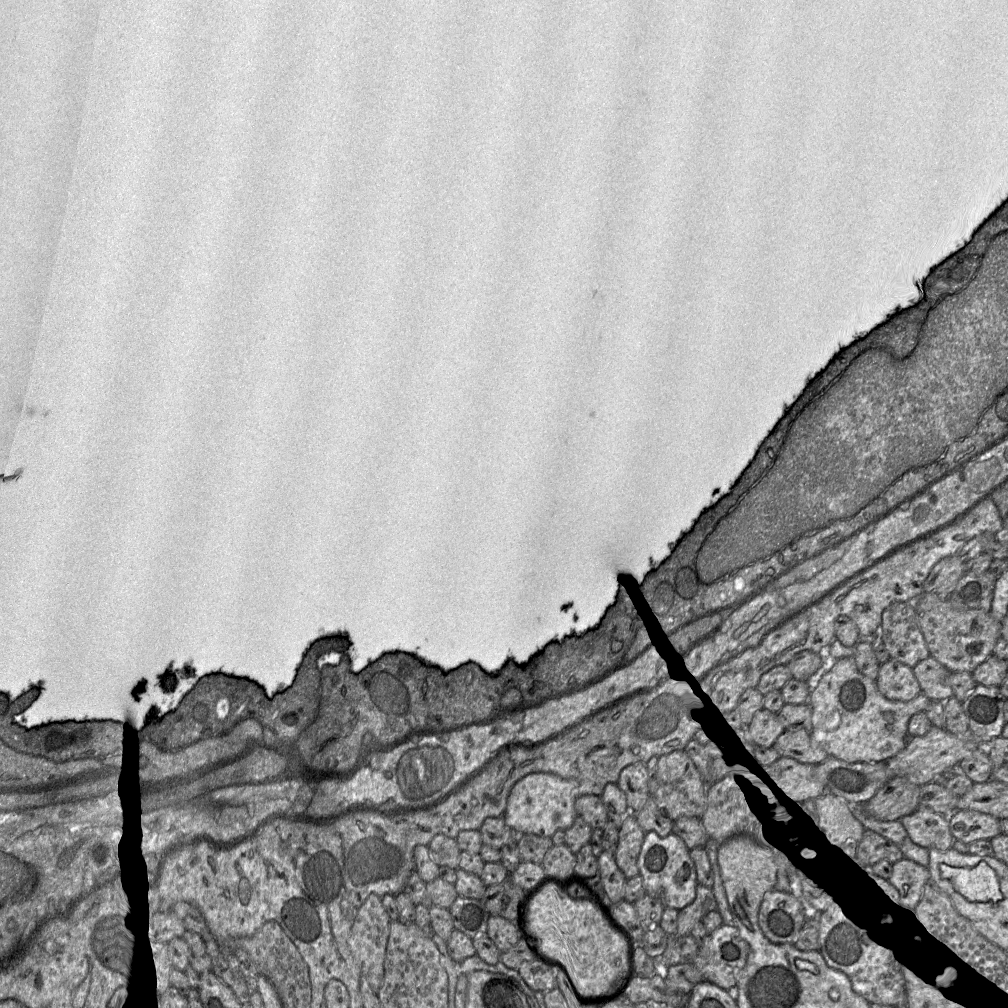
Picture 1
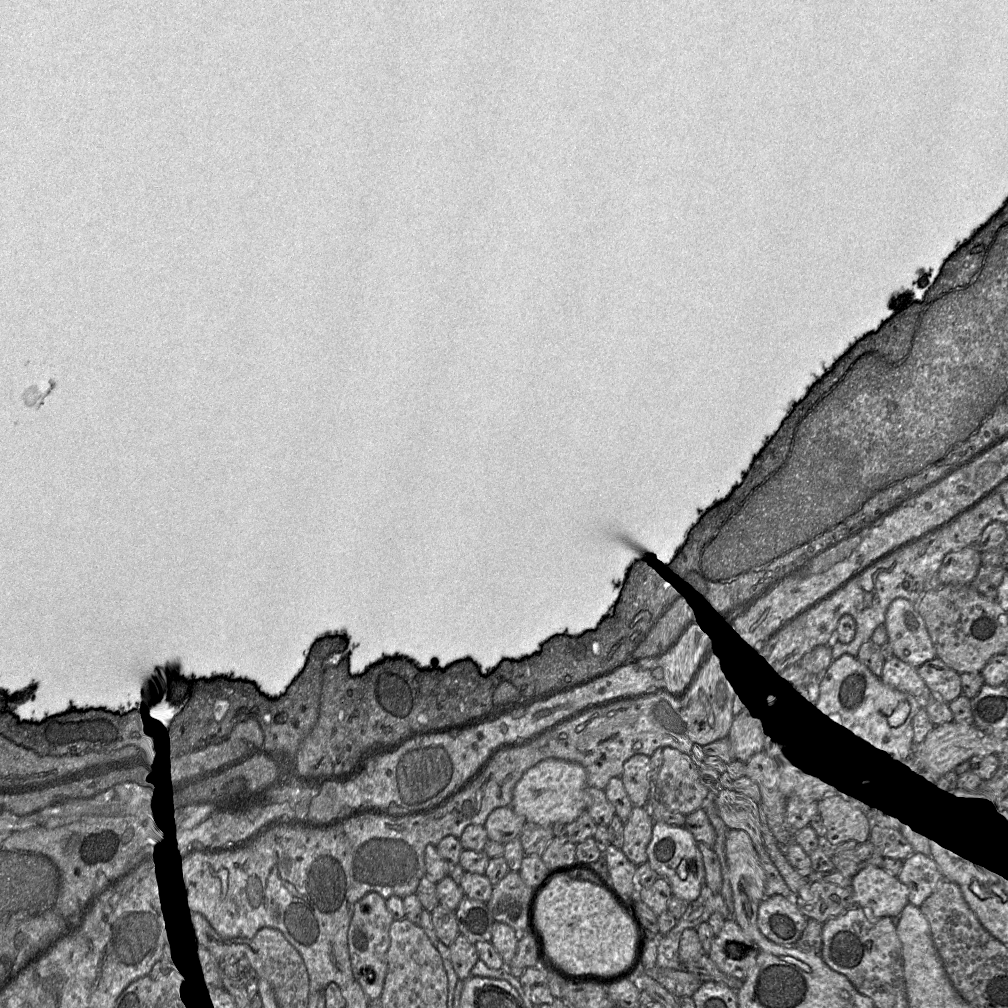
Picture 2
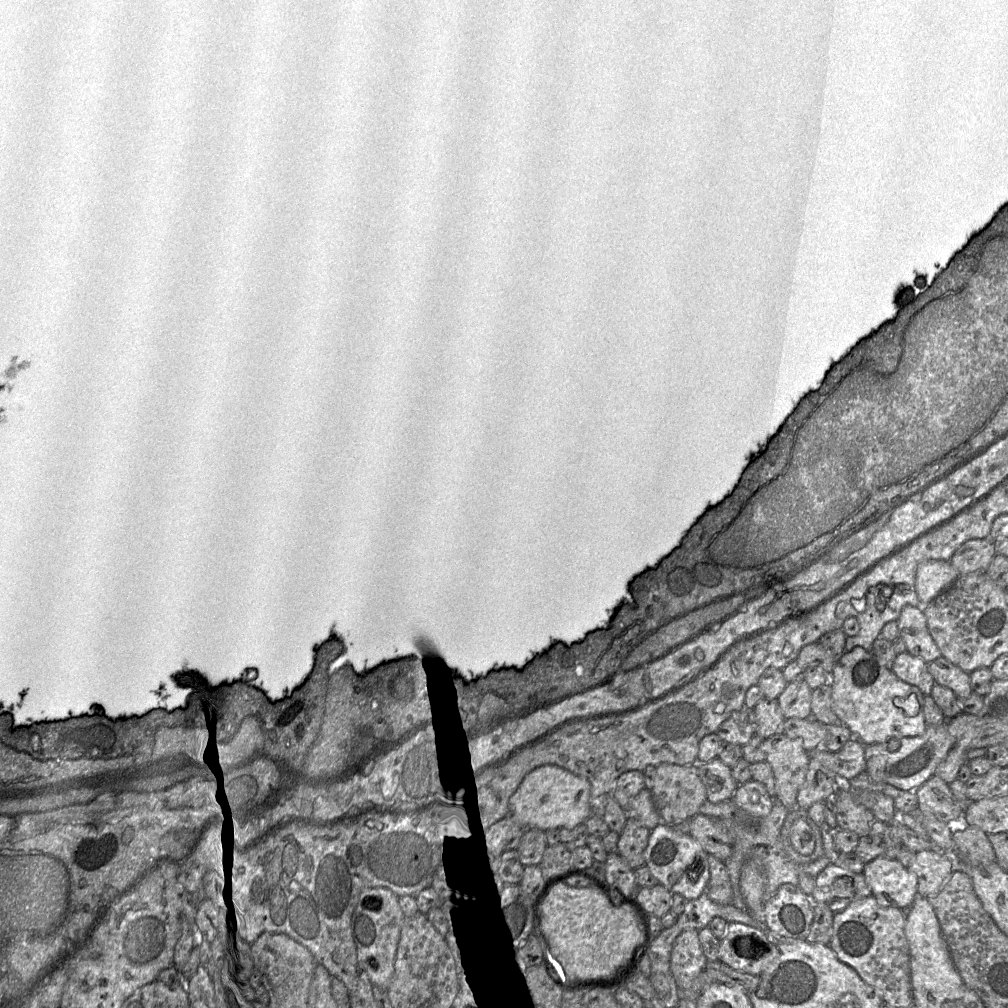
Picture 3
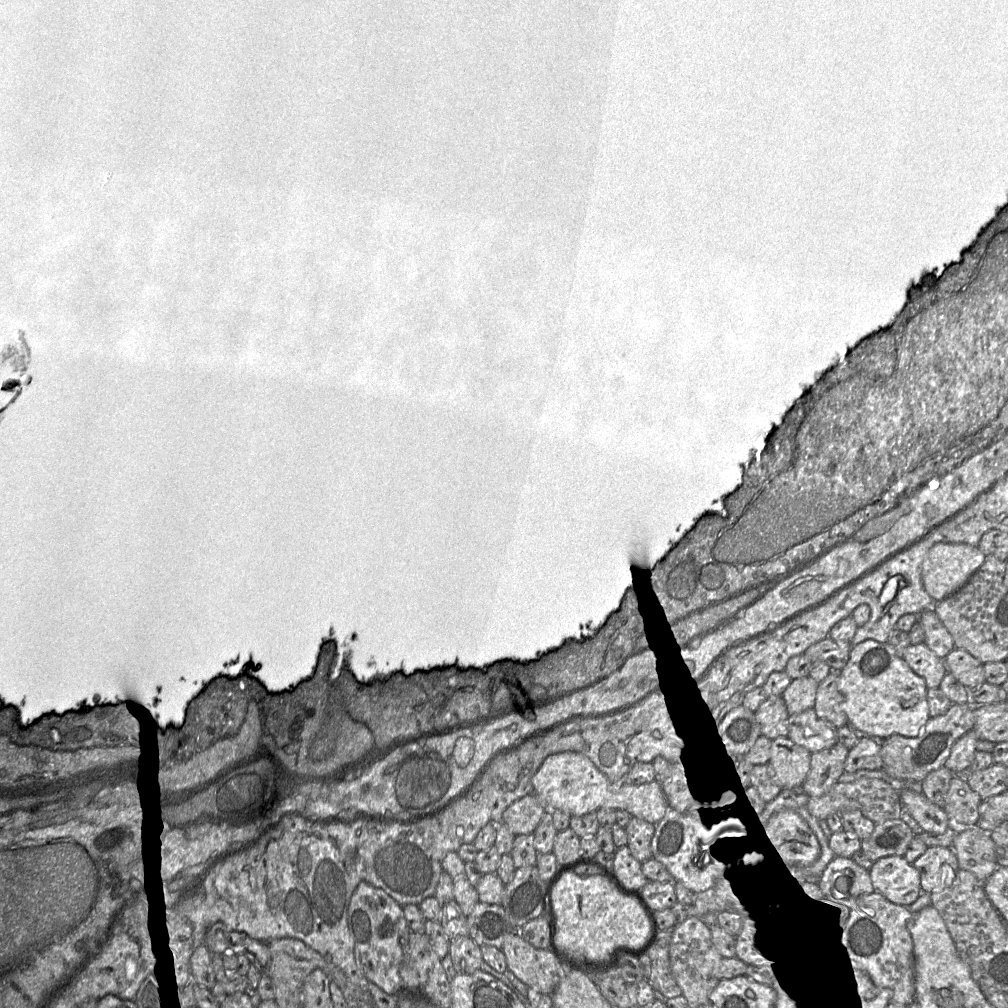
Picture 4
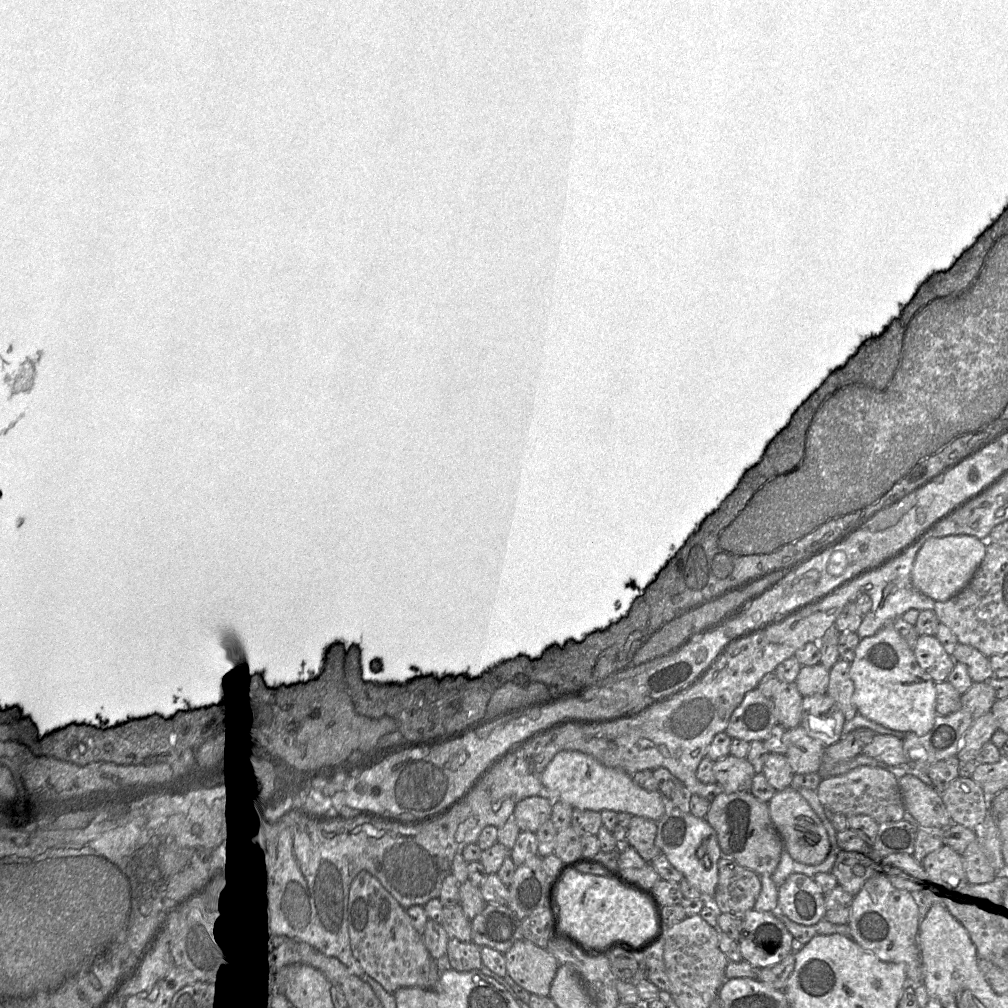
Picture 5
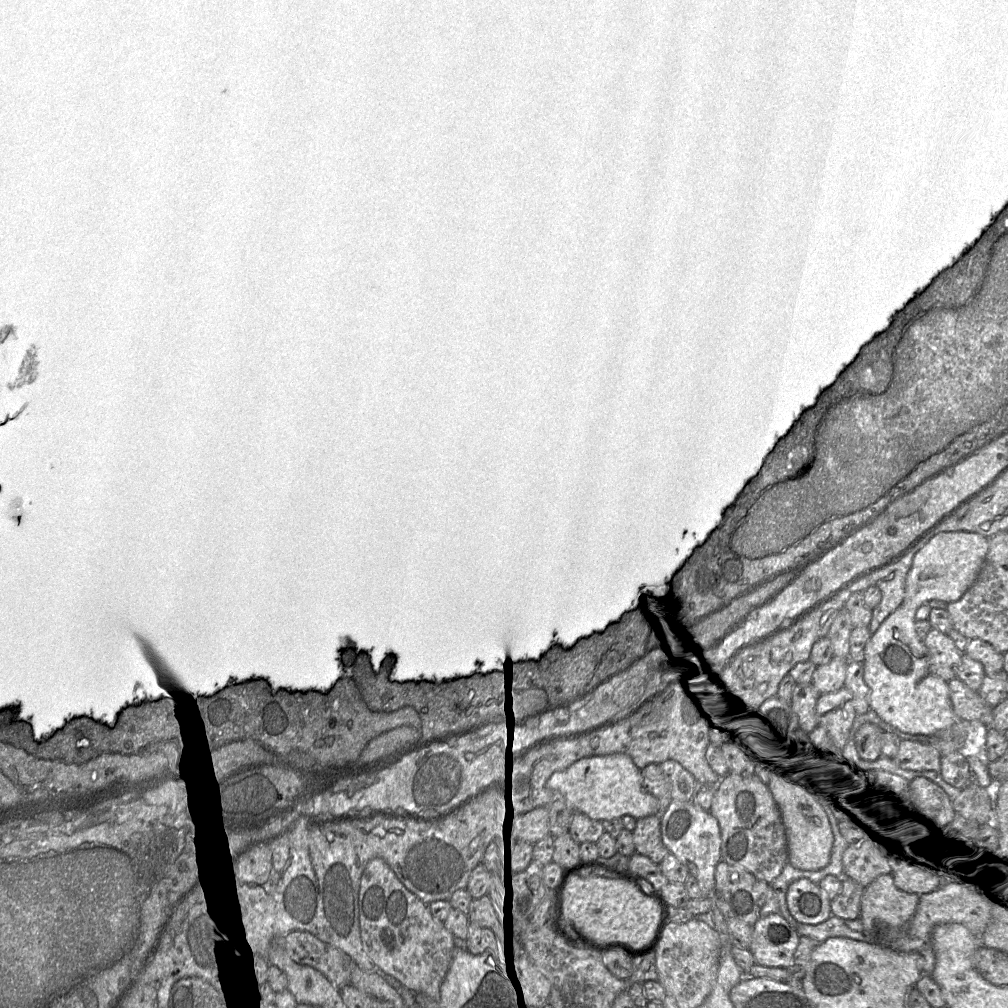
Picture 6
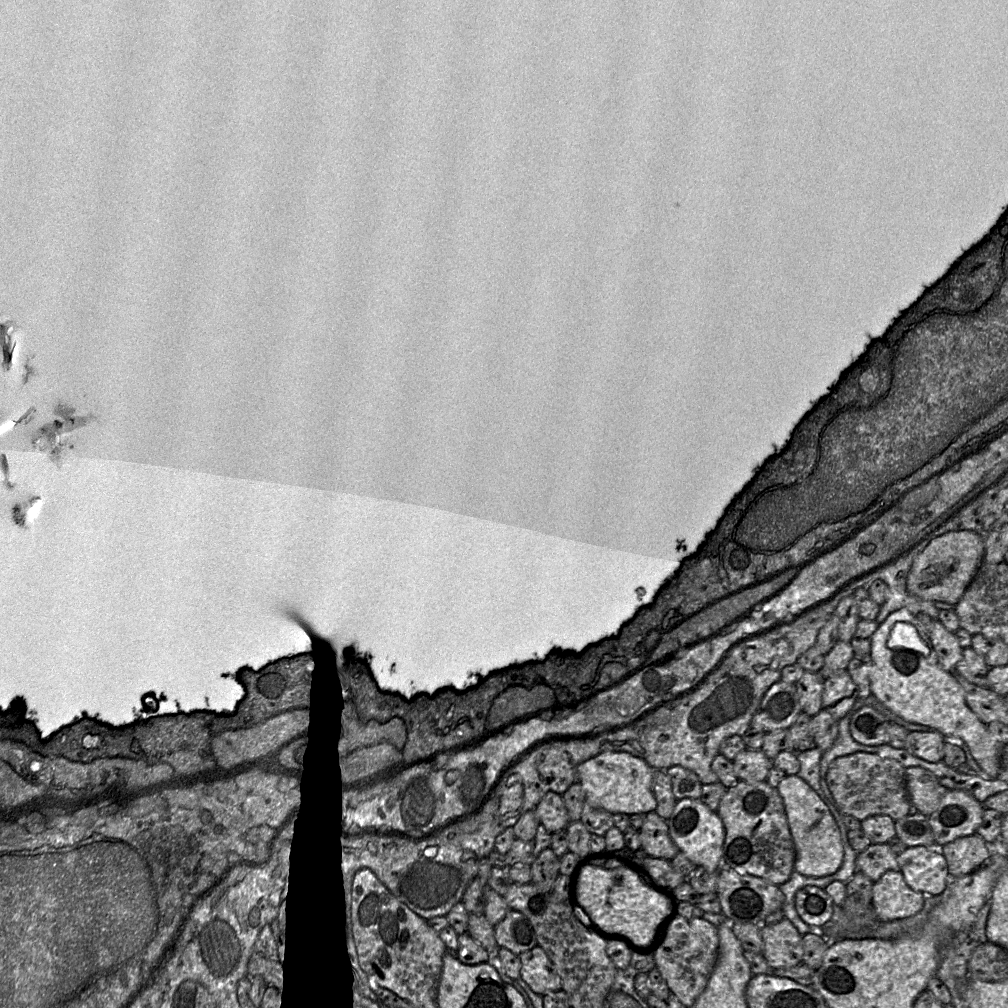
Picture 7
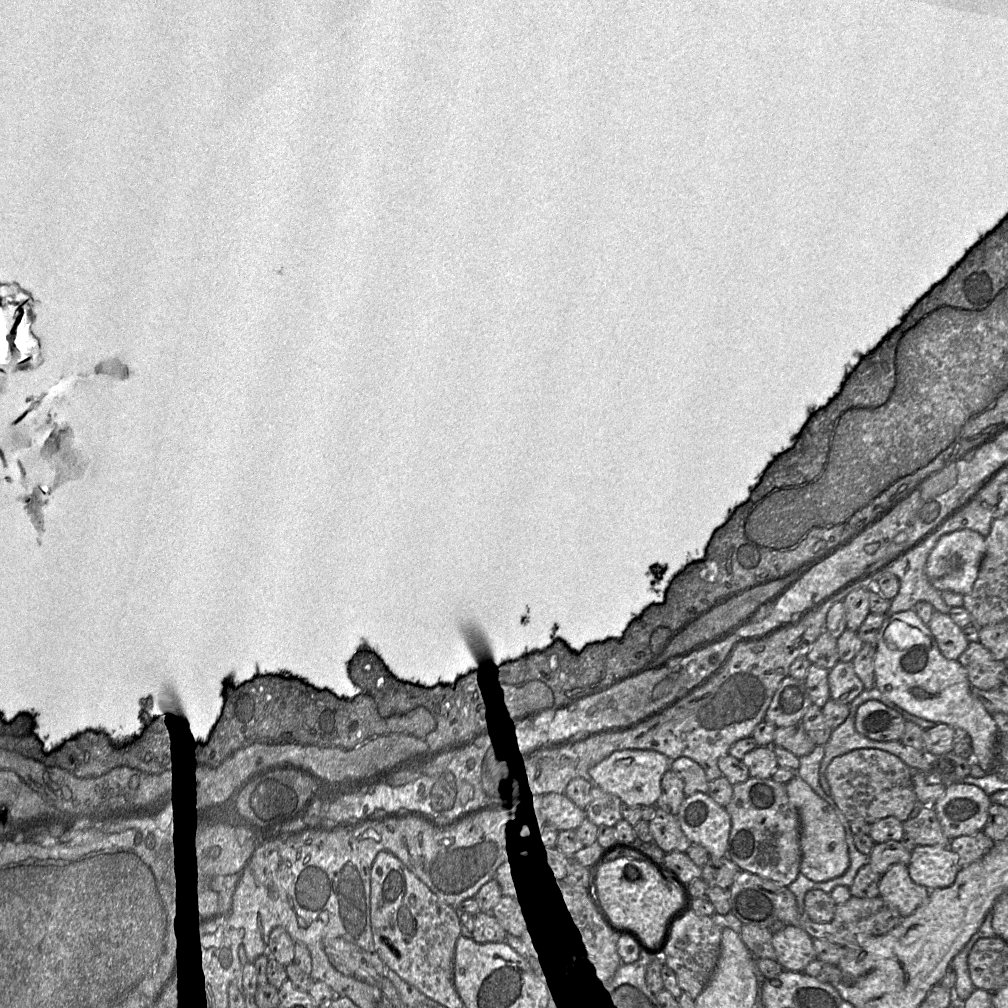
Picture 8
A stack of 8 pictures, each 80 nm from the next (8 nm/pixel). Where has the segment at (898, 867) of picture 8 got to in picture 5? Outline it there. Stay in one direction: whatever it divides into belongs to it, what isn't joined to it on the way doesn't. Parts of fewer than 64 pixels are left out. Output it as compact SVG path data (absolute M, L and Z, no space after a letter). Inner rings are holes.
M888 878L869 879L851 905L847 926L850 937L881 961L903 964L906 988L916 990L923 985L922 963L918 957L919 911L917 900L907 890L896 889Z

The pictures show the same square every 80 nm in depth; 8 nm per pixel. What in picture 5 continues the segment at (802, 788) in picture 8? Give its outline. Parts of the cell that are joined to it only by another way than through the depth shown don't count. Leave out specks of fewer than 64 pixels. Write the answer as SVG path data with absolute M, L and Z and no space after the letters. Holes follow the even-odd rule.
M791 787L777 791L768 802L768 806L770 817L781 837L784 850L794 861L811 866L818 865L826 859L830 851L827 831L799 791Z

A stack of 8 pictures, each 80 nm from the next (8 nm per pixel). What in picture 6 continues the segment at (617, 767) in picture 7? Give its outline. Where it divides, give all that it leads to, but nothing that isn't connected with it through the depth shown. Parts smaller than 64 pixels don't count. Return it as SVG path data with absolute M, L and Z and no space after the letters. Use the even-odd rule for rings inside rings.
M611 754L582 758L562 772L556 772L548 788L560 792L574 812L596 821L621 819L631 815L637 820L658 815L659 804L643 787L641 770L627 754Z

